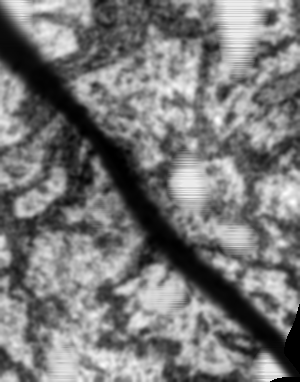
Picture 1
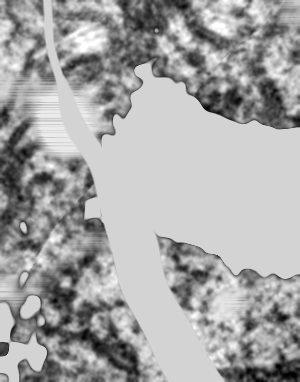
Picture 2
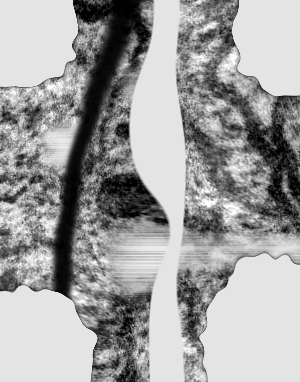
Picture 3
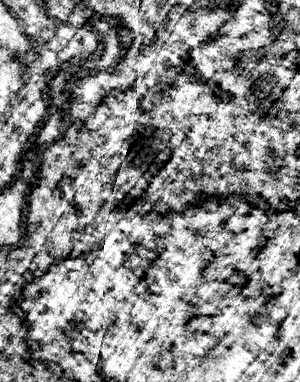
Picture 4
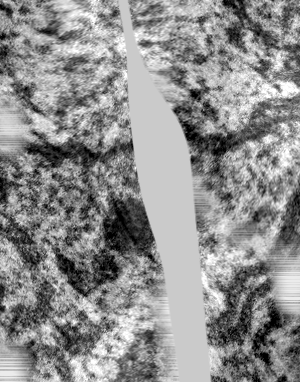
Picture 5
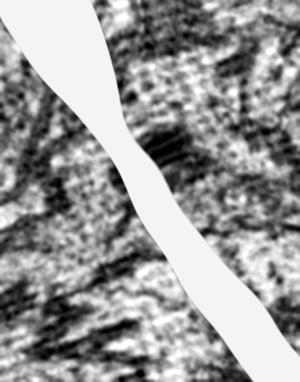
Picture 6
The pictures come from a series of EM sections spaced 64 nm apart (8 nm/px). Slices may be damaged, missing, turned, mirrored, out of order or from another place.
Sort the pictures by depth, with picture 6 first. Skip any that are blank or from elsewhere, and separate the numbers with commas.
6, 1, 2, 5, 4, 3

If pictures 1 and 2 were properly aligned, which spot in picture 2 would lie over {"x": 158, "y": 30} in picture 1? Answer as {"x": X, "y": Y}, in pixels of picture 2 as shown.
{"x": 181, "y": 44}

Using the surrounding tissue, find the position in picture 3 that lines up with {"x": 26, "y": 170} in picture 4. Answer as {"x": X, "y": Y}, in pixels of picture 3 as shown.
{"x": 272, "y": 144}

